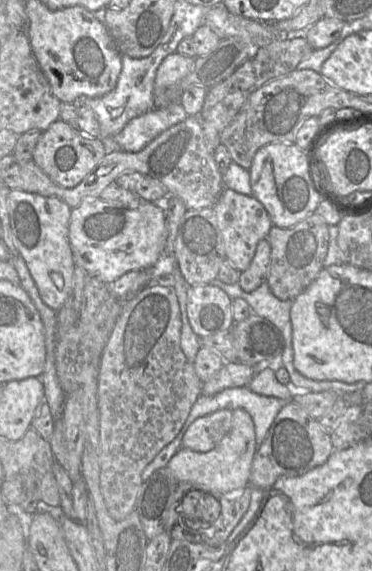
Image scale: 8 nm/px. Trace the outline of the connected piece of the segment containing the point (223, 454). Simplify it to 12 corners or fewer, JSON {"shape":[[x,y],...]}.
{"shape":[[233,411],[213,450],[181,448],[166,468],[178,483],[222,494],[251,485],[255,426]]}

